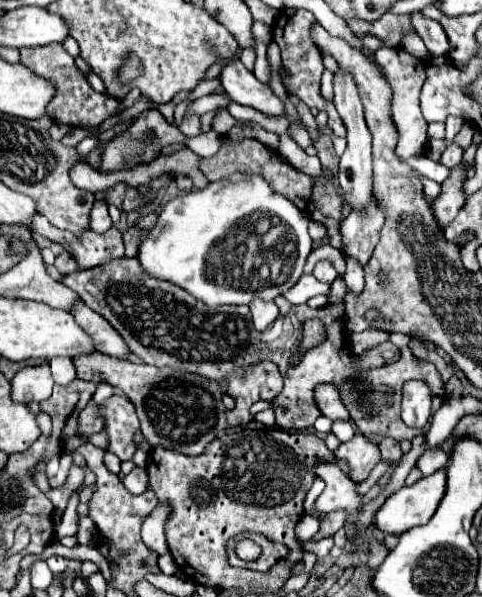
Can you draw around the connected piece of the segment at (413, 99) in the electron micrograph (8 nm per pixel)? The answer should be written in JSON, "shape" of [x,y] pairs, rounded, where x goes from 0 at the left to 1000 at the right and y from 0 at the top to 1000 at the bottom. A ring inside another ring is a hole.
{"shape":[[[790,79],[778,89],[778,99],[782,99],[782,106],[790,106],[799,112],[803,136],[807,136],[811,152],[815,152],[811,183],[815,183],[820,209],[828,216],[828,243],[824,243],[820,253],[836,266],[878,260],[882,256],[882,240],[886,240],[886,203],[878,199],[873,183],[869,183],[869,156],[873,156],[873,146],[882,139],[882,106],[869,102],[865,95],[840,89],[840,85],[803,82],[803,79]]]}

